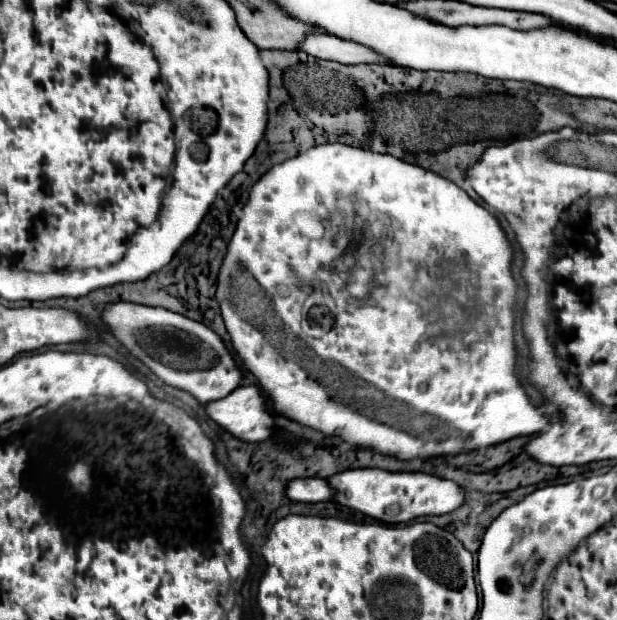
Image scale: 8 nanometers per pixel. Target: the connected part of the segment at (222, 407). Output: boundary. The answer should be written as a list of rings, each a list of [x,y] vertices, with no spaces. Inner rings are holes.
[[[241,386],[237,392],[231,392],[225,400],[205,404],[205,410],[209,418],[213,418],[221,428],[231,432],[233,436],[245,440],[245,442],[265,442],[271,440],[275,430],[275,414],[269,410],[265,396],[257,386]]]

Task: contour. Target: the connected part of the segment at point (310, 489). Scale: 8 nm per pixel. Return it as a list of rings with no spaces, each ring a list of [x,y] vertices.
[[[299,478],[287,486],[287,496],[295,502],[329,502],[335,498],[335,488],[327,478]]]

